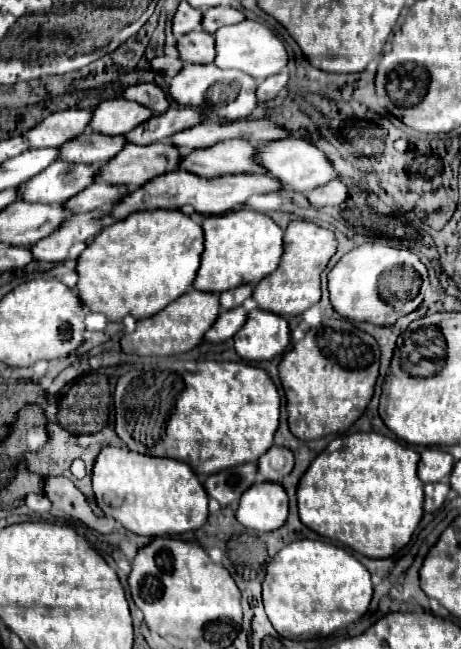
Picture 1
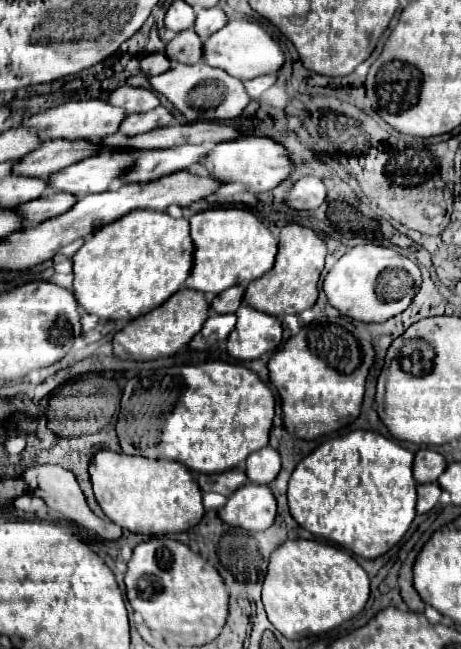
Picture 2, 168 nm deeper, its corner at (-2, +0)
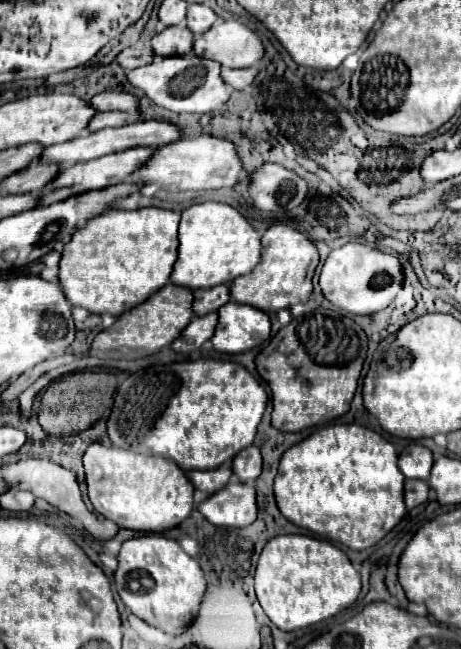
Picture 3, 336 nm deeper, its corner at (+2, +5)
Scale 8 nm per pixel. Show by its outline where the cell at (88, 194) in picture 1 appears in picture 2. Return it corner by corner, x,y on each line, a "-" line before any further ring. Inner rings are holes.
47,192
45,198
37,198
35,202
29,202
27,206
17,206
19,214
27,218
27,224
41,224
49,218
55,218
59,214
65,214
75,206
77,198
67,192

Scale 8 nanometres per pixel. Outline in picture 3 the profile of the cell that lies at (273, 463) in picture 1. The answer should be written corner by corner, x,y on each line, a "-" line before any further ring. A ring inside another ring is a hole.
255,445
243,449
243,453
239,453
235,459
233,459
233,473
237,475
239,481
243,483
253,483
259,475
261,475
261,465
263,465
263,459
261,459
261,453

